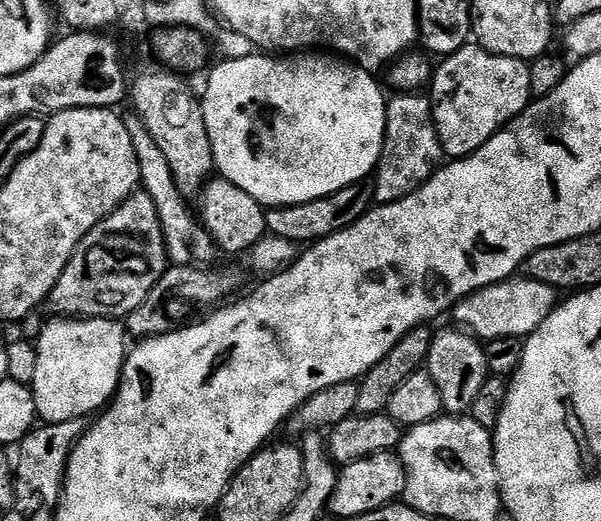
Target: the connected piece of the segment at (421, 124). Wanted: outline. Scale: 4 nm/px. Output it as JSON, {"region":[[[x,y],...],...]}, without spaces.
{"region":[[[403,92],[393,97],[386,103],[387,118],[385,119],[385,141],[381,157],[371,177],[373,198],[378,205],[390,204],[402,200],[407,194],[419,190],[434,176],[443,164],[443,153],[439,134],[433,117],[433,101],[428,95],[415,92]]]}

